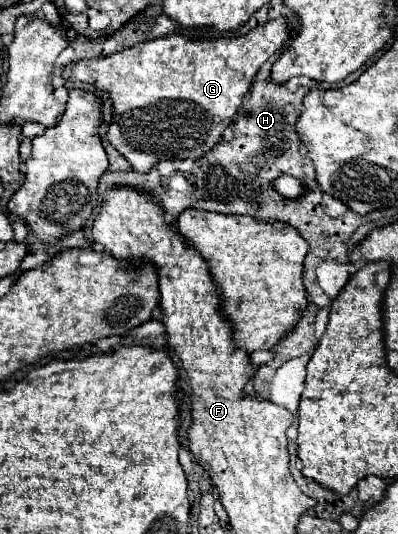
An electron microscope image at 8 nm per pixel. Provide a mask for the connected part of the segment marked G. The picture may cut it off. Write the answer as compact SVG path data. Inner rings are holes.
M284 18L270 20L252 32L238 38L214 38L214 40L190 40L182 34L172 34L156 40L142 42L106 58L80 60L68 64L62 70L64 80L86 82L108 94L114 108L114 120L108 126L110 144L130 162L132 170L148 172L162 160L198 160L210 148L214 148L224 128L236 116L244 94L248 92L260 66L290 38L290 28Z

